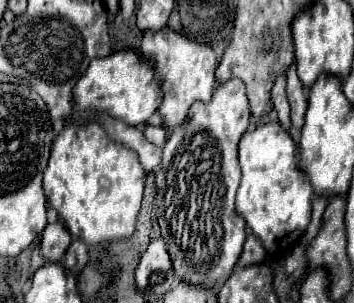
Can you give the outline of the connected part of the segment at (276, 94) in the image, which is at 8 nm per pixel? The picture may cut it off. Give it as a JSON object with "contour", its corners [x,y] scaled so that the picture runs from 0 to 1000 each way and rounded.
{"contour":[[[794,244],[794,251],[782,251],[777,284],[771,284],[771,343],[788,376],[794,416],[811,429],[816,422],[816,337],[811,337],[805,290],[811,290],[811,257],[805,257],[805,244]]]}

